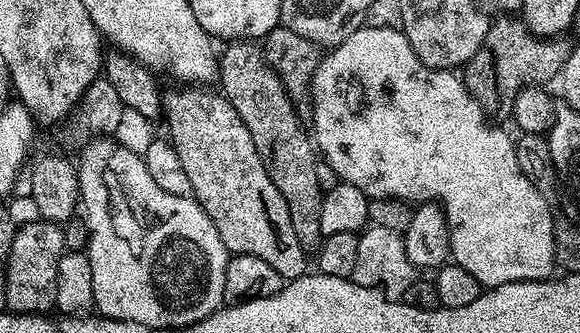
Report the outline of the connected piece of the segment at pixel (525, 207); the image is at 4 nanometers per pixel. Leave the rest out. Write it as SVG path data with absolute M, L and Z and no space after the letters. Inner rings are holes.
M364 26L358 28L353 34L349 34L349 38L345 38L345 42L330 49L320 59L317 70L313 74L313 82L311 83L313 140L322 159L326 160L329 166L333 166L333 170L337 170L340 181L344 184L357 186L357 190L364 192L370 199L393 198L408 202L438 202L443 209L443 217L447 220L447 229L451 239L450 259L465 270L469 270L469 274L473 274L473 278L477 278L477 282L484 289L496 288L502 284L521 282L522 280L546 280L552 275L551 268L556 267L555 216L553 211L551 212L550 206L547 205L548 197L544 193L538 192L533 186L533 182L521 170L515 157L516 141L514 139L511 141L510 134L502 132L499 128L486 128L483 124L475 124L472 128L464 130L460 140L453 141L448 148L443 148L439 152L439 104L471 104L472 100L469 90L454 71L425 66L425 62L421 62L421 58L417 58L409 38L402 30ZM439 156L441 159L447 160L447 164L439 164Z

